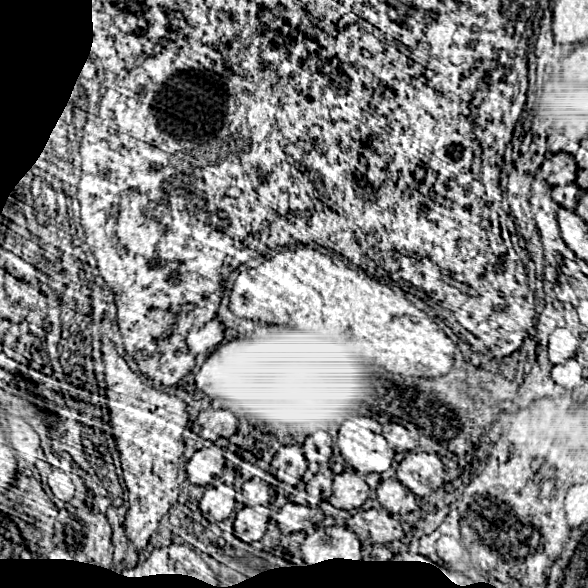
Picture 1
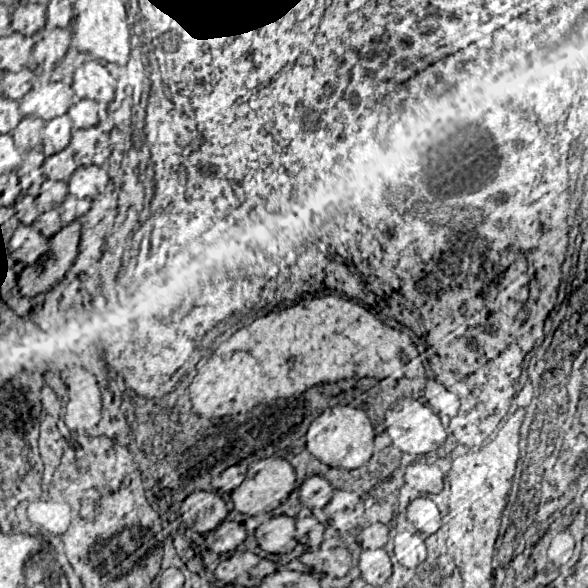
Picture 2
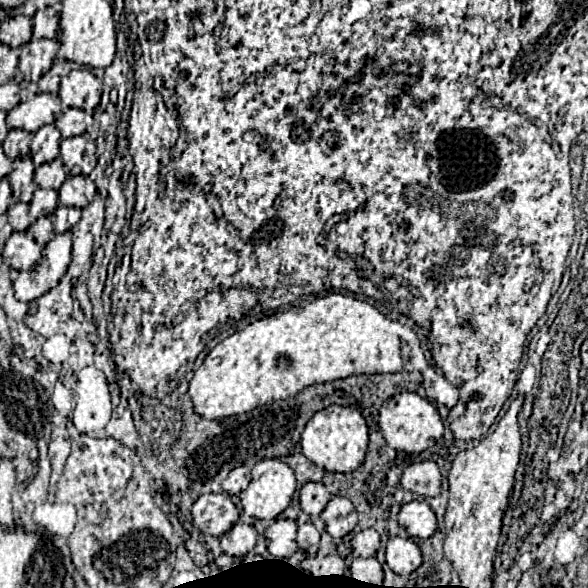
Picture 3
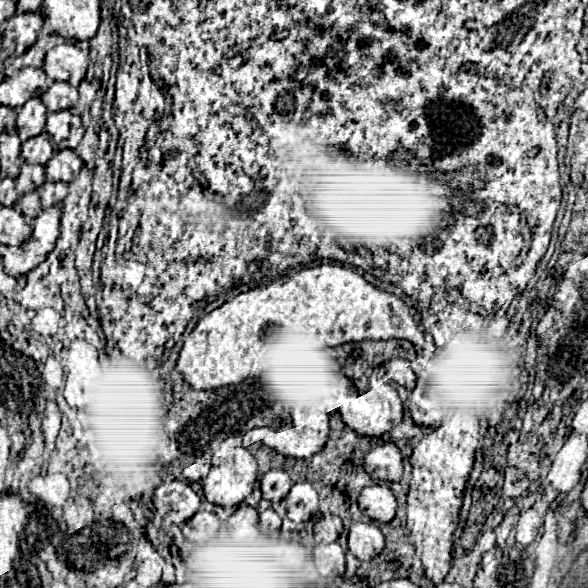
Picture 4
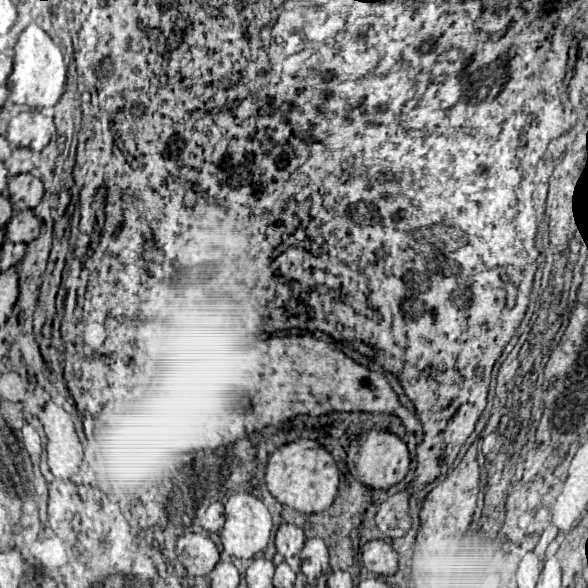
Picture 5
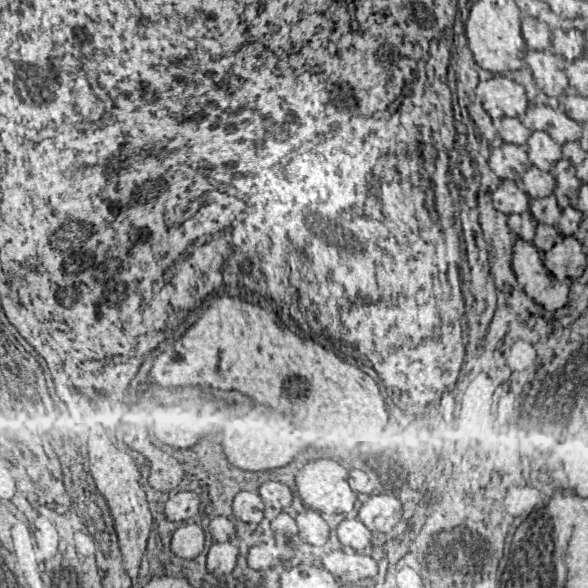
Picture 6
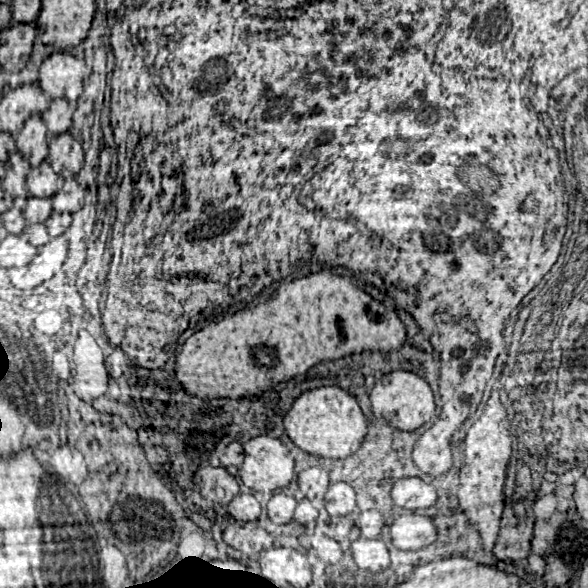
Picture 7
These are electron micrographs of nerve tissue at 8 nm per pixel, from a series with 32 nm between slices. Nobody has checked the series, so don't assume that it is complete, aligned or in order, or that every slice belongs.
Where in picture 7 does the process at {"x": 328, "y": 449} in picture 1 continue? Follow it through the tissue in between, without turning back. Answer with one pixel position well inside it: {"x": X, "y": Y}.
{"x": 313, "y": 481}

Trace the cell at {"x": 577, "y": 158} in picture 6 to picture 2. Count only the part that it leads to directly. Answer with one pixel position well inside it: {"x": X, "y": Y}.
{"x": 28, "y": 131}

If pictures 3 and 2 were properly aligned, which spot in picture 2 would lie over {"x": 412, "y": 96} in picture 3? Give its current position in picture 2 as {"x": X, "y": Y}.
{"x": 424, "y": 81}

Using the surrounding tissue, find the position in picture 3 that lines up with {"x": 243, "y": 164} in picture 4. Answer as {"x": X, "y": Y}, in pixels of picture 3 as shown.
{"x": 256, "y": 194}

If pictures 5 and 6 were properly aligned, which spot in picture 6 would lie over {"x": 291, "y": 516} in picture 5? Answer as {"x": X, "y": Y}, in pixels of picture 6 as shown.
{"x": 273, "y": 474}

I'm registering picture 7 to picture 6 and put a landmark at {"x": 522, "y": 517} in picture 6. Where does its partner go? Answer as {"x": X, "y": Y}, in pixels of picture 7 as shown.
{"x": 69, "y": 488}

